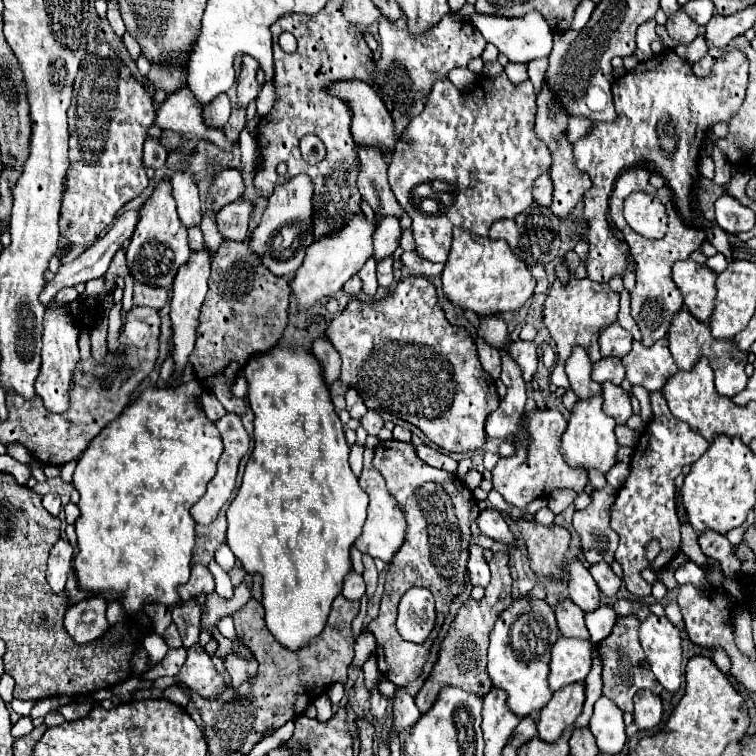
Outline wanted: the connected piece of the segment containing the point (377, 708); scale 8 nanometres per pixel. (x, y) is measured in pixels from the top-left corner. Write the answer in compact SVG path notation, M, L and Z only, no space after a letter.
M376 688L376 690L372 690L370 692L372 694L372 704L370 704L370 712L372 712L372 716L376 718L376 720L384 720L386 716L388 716L388 712L386 712L386 706L388 706L388 700L380 694L380 690Z

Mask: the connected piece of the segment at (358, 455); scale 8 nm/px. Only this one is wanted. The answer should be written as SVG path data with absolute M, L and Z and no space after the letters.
M352 446L352 450L350 450L350 468L352 468L352 472L356 474L356 476L360 476L360 472L362 472L362 446Z

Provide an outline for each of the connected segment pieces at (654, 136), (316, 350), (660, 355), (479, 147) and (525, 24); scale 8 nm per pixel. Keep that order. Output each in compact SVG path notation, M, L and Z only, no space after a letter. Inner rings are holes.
M732 50L726 58L718 58L708 78L692 74L690 66L674 52L664 52L640 62L634 70L614 80L611 91L618 112L616 122L594 122L588 134L572 144L576 166L590 174L594 184L592 190L584 194L580 234L580 240L588 244L584 264L590 280L608 282L612 276L624 276L628 266L632 266L634 274L638 270L638 264L630 260L630 248L624 240L612 234L612 226L608 222L608 198L614 190L614 182L624 168L630 168L632 162L648 162L672 190L680 216L688 222L696 222L696 214L690 208L690 190L700 178L698 160L702 138L714 122L728 122L738 112L746 94L746 82L748 60L740 50Z
M320 336L320 338L316 338L316 342L312 346L312 354L320 360L326 386L332 386L332 382L338 380L338 376L340 376L340 356L338 356L338 352L334 350L334 346L324 336Z
M666 338L658 340L650 348L642 346L640 342L632 342L632 350L622 358L628 382L646 386L650 392L662 390L666 378L672 378L678 372L676 364L666 358L666 346Z
M504 72L496 78L478 78L478 84L470 92L458 90L450 80L438 80L432 86L422 114L408 122L388 166L390 188L412 218L414 250L422 258L430 262L446 262L456 220L466 220L468 232L488 236L492 222L514 218L534 204L532 184L540 174L550 170L552 162L546 144L540 142L534 132L534 114L536 96L532 82L526 80L524 84L514 86ZM420 186L432 188L432 194L418 196Z
M530 12L524 18L502 18L502 16L484 16L472 14L472 24L482 32L486 42L494 44L500 54L506 54L510 62L528 64L536 58L546 58L552 52L552 30L548 22L538 12Z

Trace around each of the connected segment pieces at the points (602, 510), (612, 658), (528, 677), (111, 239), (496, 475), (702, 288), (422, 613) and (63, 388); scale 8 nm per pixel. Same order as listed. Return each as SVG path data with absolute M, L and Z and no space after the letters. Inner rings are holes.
M610 486L594 490L592 504L574 514L574 530L580 536L584 558L590 564L614 562L618 548L618 534L610 528L610 506L614 498L616 494L610 494Z
M624 616L624 618L618 618L618 622L614 624L614 630L612 634L600 642L600 656L602 656L602 680L604 680L604 690L602 694L608 696L610 700L616 702L616 706L622 710L622 712L632 712L634 710L634 694L638 690L652 690L654 694L660 694L664 688L662 684L654 678L652 670L650 670L650 664L646 662L646 656L644 656L644 650L638 642L638 618L636 616Z
M516 598L514 604L504 610L490 632L490 646L488 646L488 674L494 688L500 688L508 694L506 704L510 710L524 718L536 716L552 698L552 690L548 688L548 668L550 668L550 650L558 640L560 632L556 626L554 610L544 600L526 600ZM522 624L522 638L520 644L512 642L512 626Z
M140 208L124 212L124 214L114 222L114 226L106 232L106 236L102 236L100 240L96 240L96 242L94 242L88 250L84 250L84 254L80 254L74 262L62 264L60 270L58 270L58 274L54 276L54 280L46 282L46 286L44 286L44 290L42 290L42 304L48 306L48 304L52 302L52 298L56 296L56 292L58 292L60 288L64 288L64 286L76 286L76 284L84 284L84 282L88 282L88 280L92 280L92 278L104 276L104 272L108 270L108 264L110 264L112 256L116 254L116 250L122 246L124 240L132 238L132 232L136 230L138 218L140 218Z
M538 410L534 414L526 416L526 428L530 430L532 442L530 446L516 446L516 454L510 458L500 458L496 468L492 470L492 482L494 490L502 494L502 498L516 506L518 510L524 510L534 498L544 498L556 488L572 488L576 492L582 492L588 484L588 474L582 468L570 468L566 460L560 454L560 440L562 430L566 430L566 418L558 410Z
M680 260L672 268L672 278L690 314L700 322L708 322L714 310L717 275L704 264L696 264L694 260Z
M410 588L398 608L398 634L408 642L424 642L436 624L434 596L426 588Z
M52 304L46 312L44 332L42 332L42 368L36 378L36 394L44 400L46 410L60 414L70 408L70 382L74 378L76 364L80 360L78 354L78 328L72 316L62 314L60 304Z

